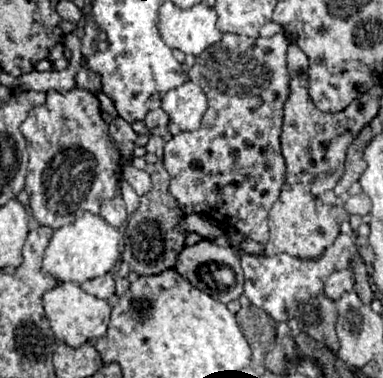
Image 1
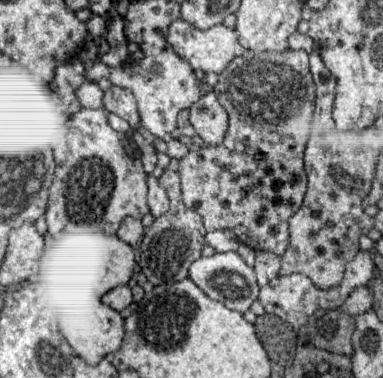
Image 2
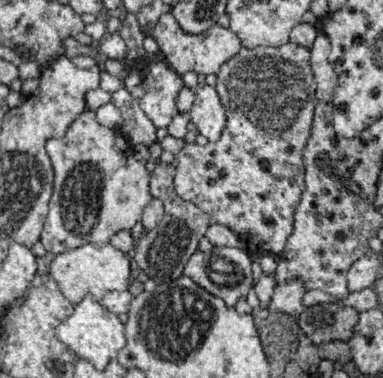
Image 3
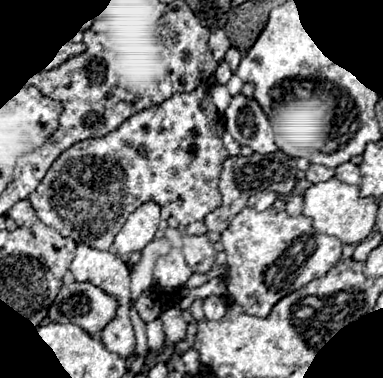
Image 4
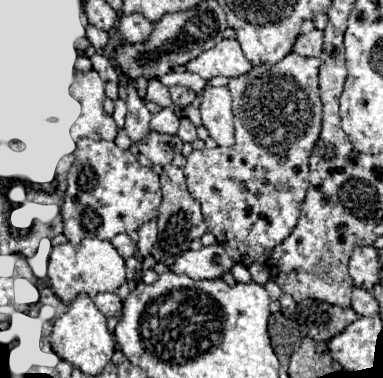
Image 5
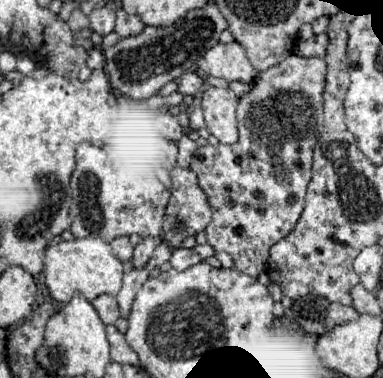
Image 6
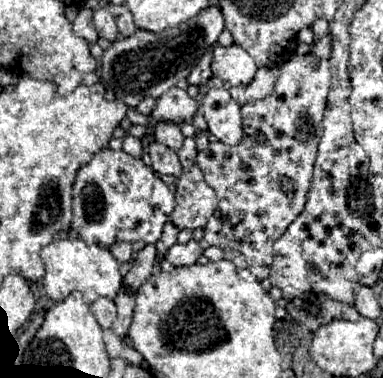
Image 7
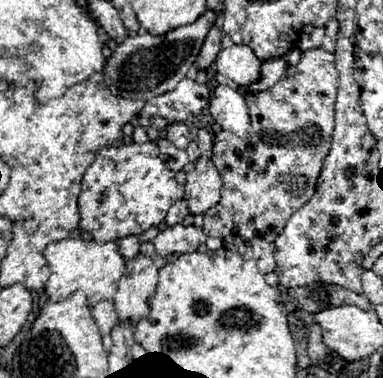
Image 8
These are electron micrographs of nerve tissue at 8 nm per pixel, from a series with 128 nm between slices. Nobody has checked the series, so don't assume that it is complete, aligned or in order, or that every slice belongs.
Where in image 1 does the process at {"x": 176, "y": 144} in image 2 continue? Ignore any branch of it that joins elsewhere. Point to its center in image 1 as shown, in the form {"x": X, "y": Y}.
{"x": 156, "y": 145}

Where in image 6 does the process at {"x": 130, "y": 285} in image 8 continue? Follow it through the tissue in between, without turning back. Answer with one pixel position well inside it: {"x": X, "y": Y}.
{"x": 144, "y": 251}

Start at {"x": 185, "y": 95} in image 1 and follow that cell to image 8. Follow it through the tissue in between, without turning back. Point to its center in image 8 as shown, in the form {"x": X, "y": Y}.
{"x": 228, "y": 109}

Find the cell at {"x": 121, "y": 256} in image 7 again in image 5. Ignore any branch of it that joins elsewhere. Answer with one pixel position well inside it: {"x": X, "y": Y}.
{"x": 124, "y": 245}

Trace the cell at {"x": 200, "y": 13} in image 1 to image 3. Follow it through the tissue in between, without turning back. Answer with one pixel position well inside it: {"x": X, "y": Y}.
{"x": 204, "y": 54}

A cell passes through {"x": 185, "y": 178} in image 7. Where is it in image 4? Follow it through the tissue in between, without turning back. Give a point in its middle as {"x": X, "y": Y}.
{"x": 242, "y": 177}

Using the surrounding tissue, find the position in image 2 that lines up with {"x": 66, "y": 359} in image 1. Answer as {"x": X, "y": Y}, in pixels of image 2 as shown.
{"x": 83, "y": 371}

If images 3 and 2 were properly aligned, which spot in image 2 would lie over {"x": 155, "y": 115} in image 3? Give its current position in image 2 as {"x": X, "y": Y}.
{"x": 157, "y": 120}

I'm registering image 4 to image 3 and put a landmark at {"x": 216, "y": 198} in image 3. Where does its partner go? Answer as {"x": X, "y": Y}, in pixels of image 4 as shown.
{"x": 204, "y": 169}

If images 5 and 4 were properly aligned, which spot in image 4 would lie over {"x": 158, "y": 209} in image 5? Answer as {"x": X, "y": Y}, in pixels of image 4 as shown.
{"x": 246, "y": 206}

